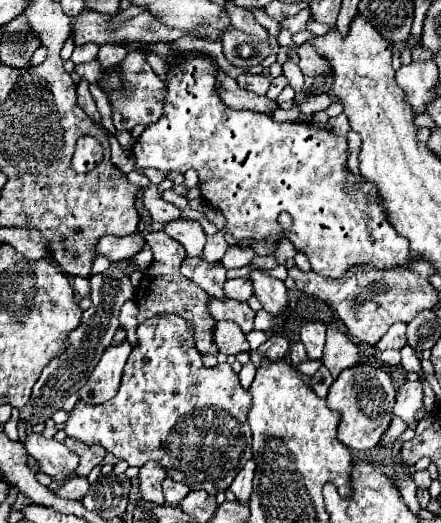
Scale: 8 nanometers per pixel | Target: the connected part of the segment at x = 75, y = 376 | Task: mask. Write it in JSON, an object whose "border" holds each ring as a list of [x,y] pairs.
{"border":[[[115,262],[105,272],[93,274],[89,278],[89,282],[91,282],[91,296],[89,298],[93,302],[91,308],[83,312],[79,328],[71,330],[69,346],[55,360],[51,360],[51,364],[47,364],[43,368],[39,380],[33,386],[33,394],[31,394],[29,402],[21,408],[21,420],[25,420],[29,426],[43,424],[47,418],[51,418],[53,410],[59,410],[63,406],[63,402],[83,386],[87,382],[87,376],[97,366],[103,350],[111,344],[115,330],[119,328],[117,316],[119,316],[123,302],[135,298],[135,288],[131,286],[127,270],[129,270],[127,264]]]}

